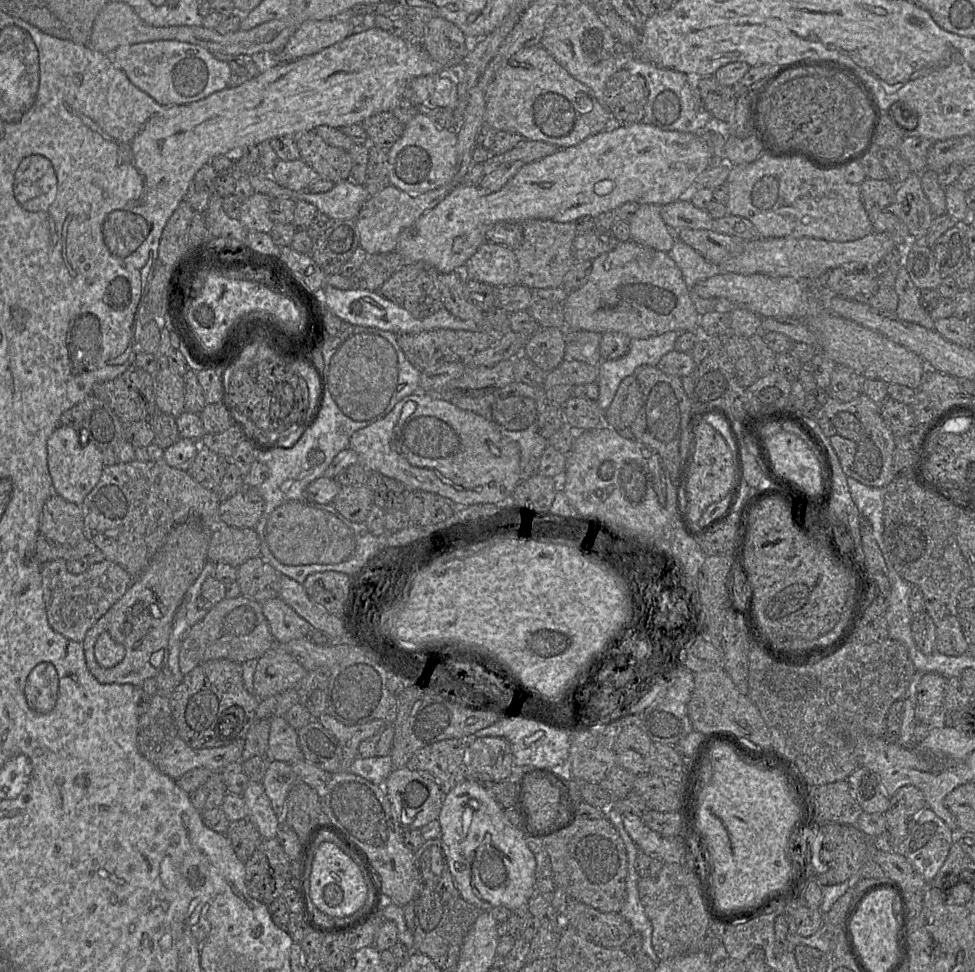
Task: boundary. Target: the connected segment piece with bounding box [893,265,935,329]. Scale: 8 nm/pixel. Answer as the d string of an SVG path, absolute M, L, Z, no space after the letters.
M904 266L898 267L893 289L898 295L896 315L905 321L919 324L927 329L934 329L935 319L920 304L919 289L912 282Z

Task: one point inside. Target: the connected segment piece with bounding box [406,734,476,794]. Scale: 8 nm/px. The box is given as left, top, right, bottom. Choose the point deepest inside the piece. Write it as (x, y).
(444, 761)

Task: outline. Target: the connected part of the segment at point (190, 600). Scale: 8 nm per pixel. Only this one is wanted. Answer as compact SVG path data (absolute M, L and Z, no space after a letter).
M207 561L202 572L195 582L189 587L184 595L182 603L178 607L172 625L172 631L168 641L168 660L167 666L172 671L176 683L183 680L183 673L179 667L179 653L181 644L196 623L201 621L209 609L200 609L197 606L197 599L201 595L201 587L203 582L213 576L215 563Z

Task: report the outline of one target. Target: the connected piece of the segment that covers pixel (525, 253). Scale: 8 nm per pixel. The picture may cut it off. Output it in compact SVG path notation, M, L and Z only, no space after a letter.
M533 219L521 225L523 242L514 250L518 261L518 284L532 290L561 287L564 277L575 263L572 255L572 244L577 235L575 222Z

